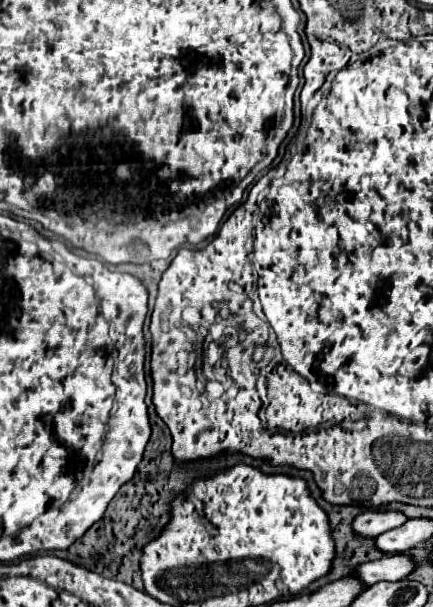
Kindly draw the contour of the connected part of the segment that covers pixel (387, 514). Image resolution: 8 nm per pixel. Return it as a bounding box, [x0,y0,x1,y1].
[353,509,407,537]

